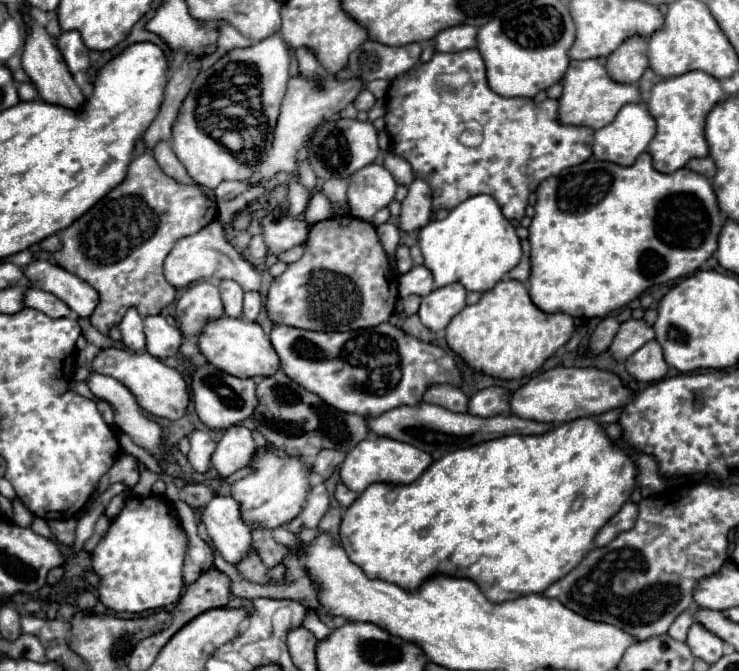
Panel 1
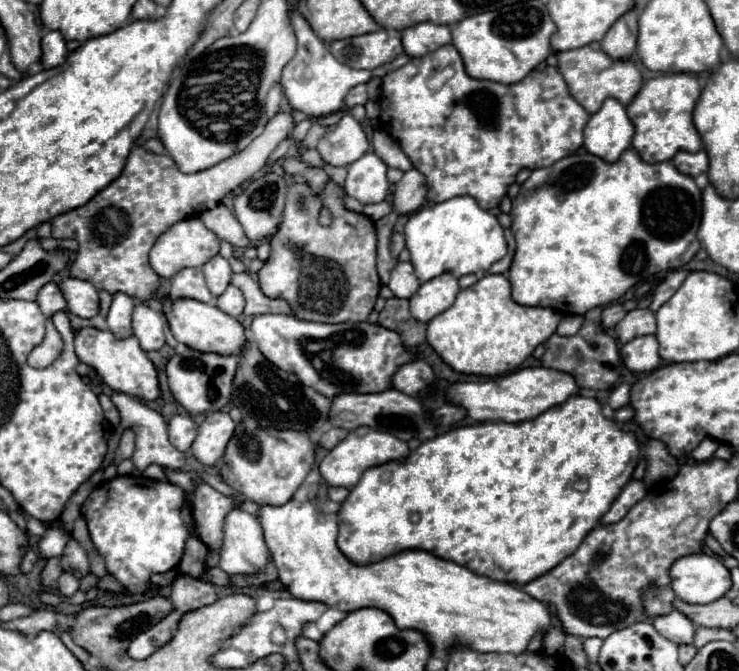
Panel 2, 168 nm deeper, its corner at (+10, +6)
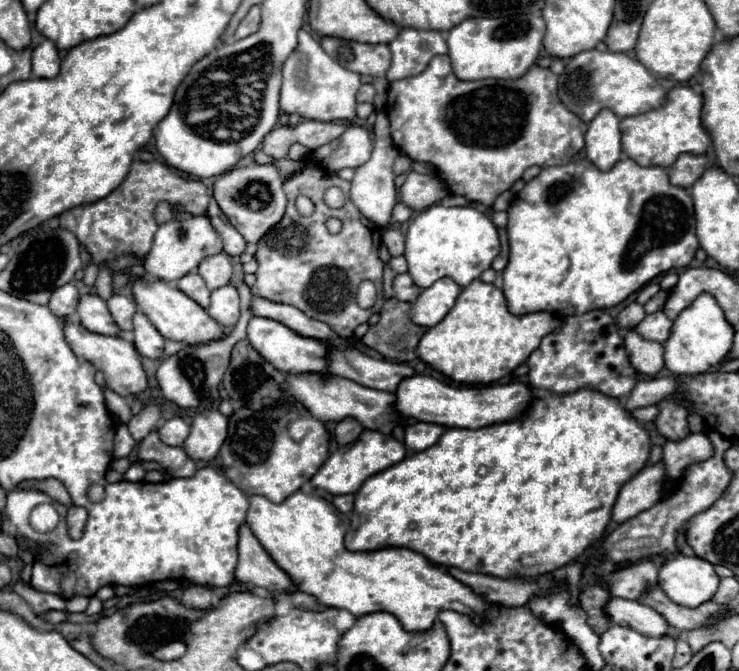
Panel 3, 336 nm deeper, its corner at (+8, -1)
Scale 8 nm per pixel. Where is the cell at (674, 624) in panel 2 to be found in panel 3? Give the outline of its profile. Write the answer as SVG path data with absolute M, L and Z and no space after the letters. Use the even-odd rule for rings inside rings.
M612 598L606 606L606 614L614 624L634 628L636 632L652 638L668 636L670 632L670 624L664 620L664 616L660 616L658 612L652 612L652 608L636 600Z

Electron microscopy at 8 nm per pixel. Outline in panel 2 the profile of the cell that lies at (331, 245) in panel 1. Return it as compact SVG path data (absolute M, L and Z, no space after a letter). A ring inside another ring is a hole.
M328 181L318 195L310 191L308 183L292 183L288 187L282 223L270 237L270 257L258 271L258 283L268 297L290 301L298 319L320 323L364 321L374 309L380 289L374 221L362 213L348 211L342 203L344 195L344 187L334 181ZM298 199L306 203L300 205ZM320 207L330 207L334 215L330 227L318 223Z

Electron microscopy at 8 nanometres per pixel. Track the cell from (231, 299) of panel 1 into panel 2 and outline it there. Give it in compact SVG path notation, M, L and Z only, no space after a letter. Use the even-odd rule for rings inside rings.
M214 255L210 261L206 261L202 267L202 273L204 273L206 285L214 297L218 297L218 293L224 293L232 279L232 269L222 255Z

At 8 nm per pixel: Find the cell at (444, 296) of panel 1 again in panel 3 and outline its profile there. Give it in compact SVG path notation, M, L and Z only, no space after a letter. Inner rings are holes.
M440 278L412 302L412 322L426 328L436 326L450 312L460 292L462 288L452 278Z

